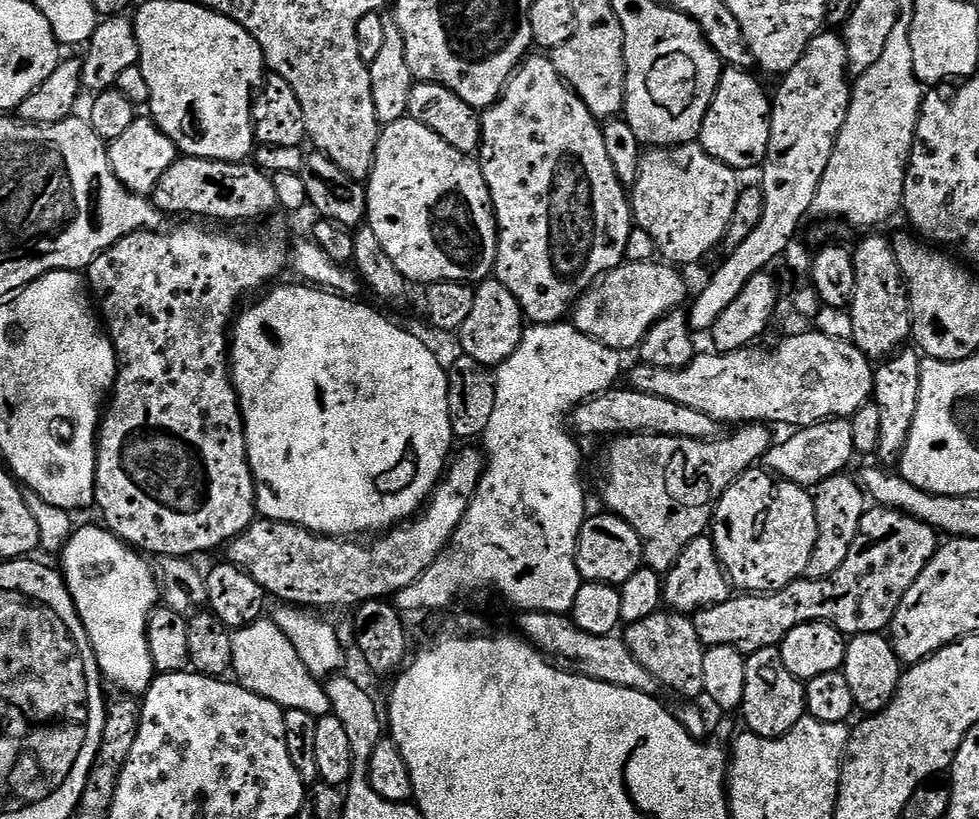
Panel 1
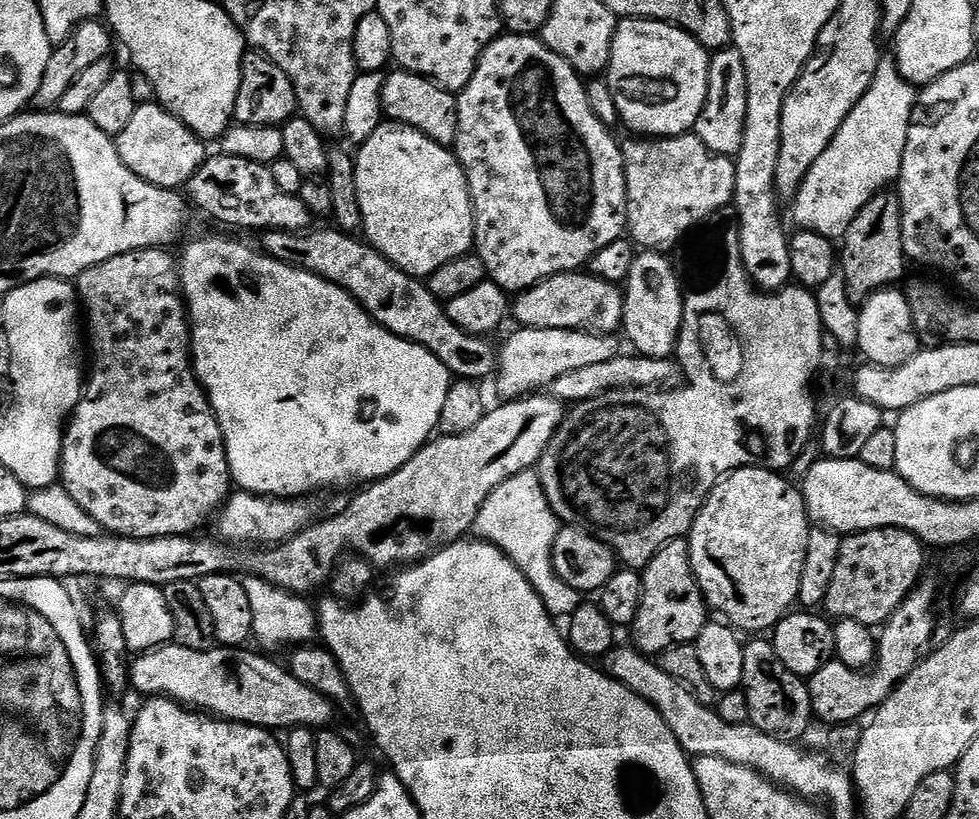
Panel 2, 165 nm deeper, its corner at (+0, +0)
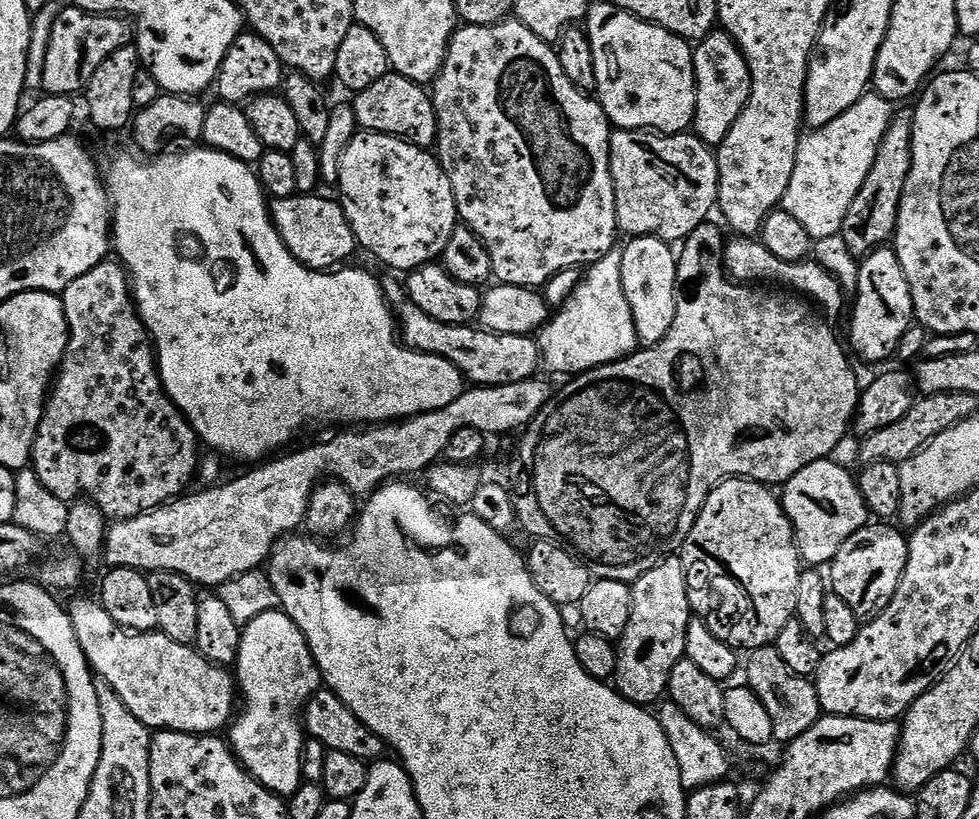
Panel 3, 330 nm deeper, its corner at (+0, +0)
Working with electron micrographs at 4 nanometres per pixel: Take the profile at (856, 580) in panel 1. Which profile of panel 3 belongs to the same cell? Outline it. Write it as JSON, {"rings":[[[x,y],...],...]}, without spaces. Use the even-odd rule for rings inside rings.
{"rings":[[[870,522],[862,530],[850,534],[846,542],[842,542],[842,550],[833,558],[830,571],[830,588],[861,622],[867,622],[878,615],[894,598],[898,590],[898,582],[902,582],[902,574],[908,561],[908,536],[900,533],[899,527],[891,528],[888,522]]]}

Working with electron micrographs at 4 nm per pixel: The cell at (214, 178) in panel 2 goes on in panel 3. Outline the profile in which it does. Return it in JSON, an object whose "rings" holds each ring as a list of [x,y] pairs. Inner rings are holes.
{"rings":[[[297,194],[290,198],[272,200],[270,215],[282,242],[300,264],[315,272],[326,272],[343,265],[358,252],[356,235],[344,213],[344,207],[335,199],[327,200],[321,194]]]}

